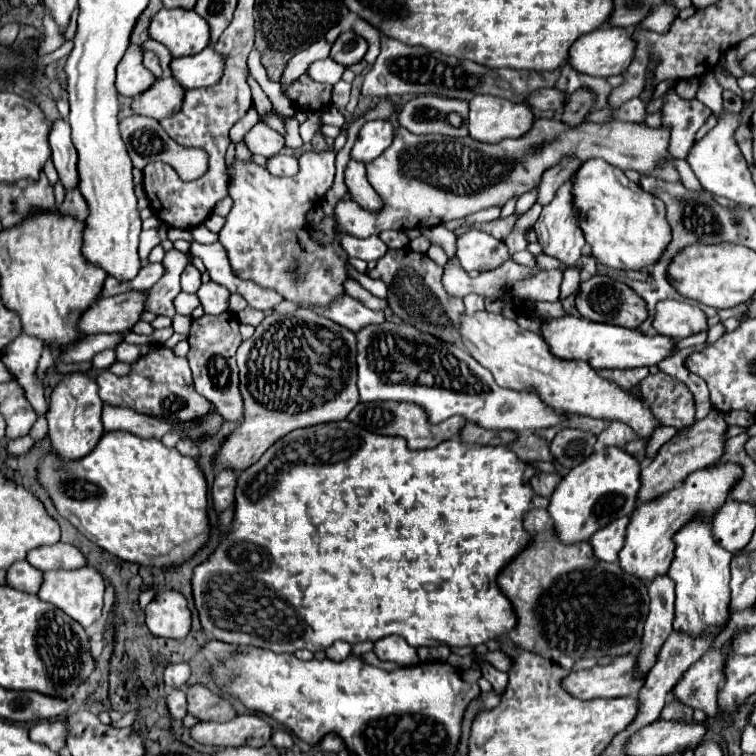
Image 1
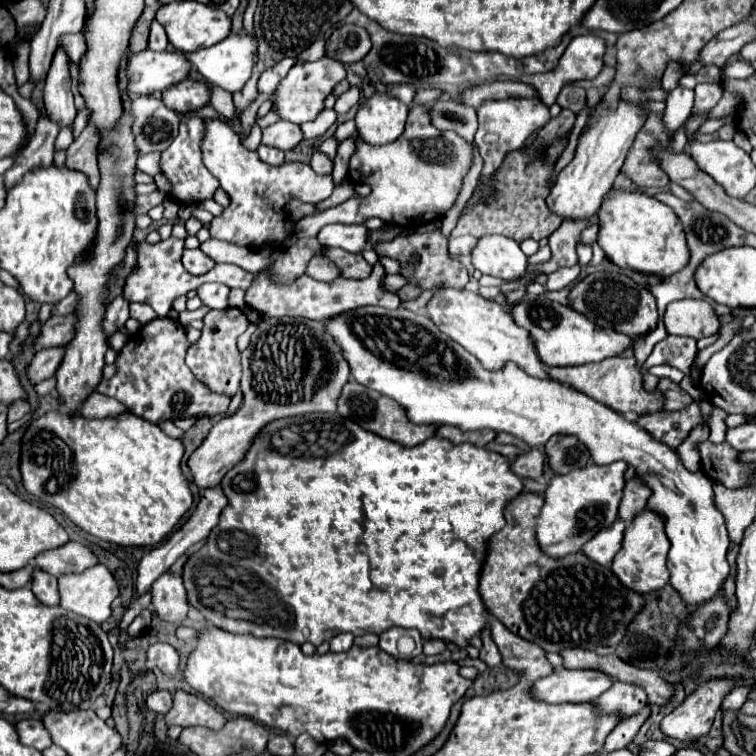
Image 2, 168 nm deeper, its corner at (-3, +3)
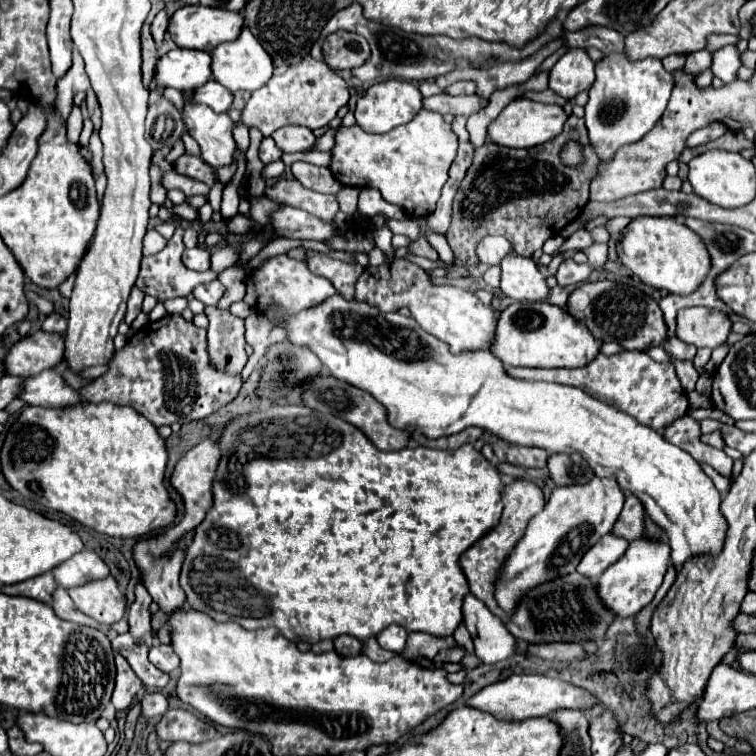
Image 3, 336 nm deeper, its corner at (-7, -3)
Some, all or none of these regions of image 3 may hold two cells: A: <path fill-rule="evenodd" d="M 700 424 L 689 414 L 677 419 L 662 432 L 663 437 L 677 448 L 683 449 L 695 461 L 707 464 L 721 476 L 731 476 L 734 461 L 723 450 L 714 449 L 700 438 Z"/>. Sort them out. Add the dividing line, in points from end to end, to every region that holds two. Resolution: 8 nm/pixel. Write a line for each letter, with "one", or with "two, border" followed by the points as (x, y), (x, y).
A: one

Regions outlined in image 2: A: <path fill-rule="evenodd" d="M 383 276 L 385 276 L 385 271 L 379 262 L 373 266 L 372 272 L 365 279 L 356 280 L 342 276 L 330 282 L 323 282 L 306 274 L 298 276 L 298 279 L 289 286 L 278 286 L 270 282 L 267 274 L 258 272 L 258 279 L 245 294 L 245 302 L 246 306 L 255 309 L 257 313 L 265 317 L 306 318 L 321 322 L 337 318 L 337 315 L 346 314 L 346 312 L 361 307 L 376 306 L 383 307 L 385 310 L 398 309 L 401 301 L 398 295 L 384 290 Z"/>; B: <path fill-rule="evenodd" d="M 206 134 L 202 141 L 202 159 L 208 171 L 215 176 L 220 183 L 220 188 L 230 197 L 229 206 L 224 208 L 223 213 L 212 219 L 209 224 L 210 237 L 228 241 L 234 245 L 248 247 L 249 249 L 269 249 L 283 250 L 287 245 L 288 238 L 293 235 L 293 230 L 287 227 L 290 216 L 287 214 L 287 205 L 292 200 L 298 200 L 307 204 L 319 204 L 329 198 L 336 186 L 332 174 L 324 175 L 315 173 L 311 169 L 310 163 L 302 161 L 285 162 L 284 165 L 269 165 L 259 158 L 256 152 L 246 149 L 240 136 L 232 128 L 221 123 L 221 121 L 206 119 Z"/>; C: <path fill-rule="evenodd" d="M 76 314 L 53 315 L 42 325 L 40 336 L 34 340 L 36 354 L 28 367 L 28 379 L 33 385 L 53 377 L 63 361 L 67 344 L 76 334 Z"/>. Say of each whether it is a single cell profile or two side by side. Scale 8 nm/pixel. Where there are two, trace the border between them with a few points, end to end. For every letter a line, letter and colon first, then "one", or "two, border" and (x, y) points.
A: one
B: one
C: two, border (66, 345), (46, 346), (37, 352)

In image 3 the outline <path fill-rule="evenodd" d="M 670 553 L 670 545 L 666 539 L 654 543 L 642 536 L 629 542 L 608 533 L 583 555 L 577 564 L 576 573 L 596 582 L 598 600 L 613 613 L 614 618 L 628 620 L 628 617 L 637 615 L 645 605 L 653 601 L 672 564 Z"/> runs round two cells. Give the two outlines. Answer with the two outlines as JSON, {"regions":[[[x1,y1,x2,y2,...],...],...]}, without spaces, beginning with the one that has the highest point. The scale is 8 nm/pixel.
{"regions":[[[608,533,595,542,595,545,592,545,591,549,583,555,581,561,577,564,576,573,581,574,586,579,597,580,607,568,624,557,629,543,623,538]],[[642,536,637,540,630,541,624,557,607,568,595,580,598,600,618,620,628,620,628,617,637,615,645,605,649,605,653,601,661,587,666,572,672,564,670,553,670,545,666,539,654,543]]]}

